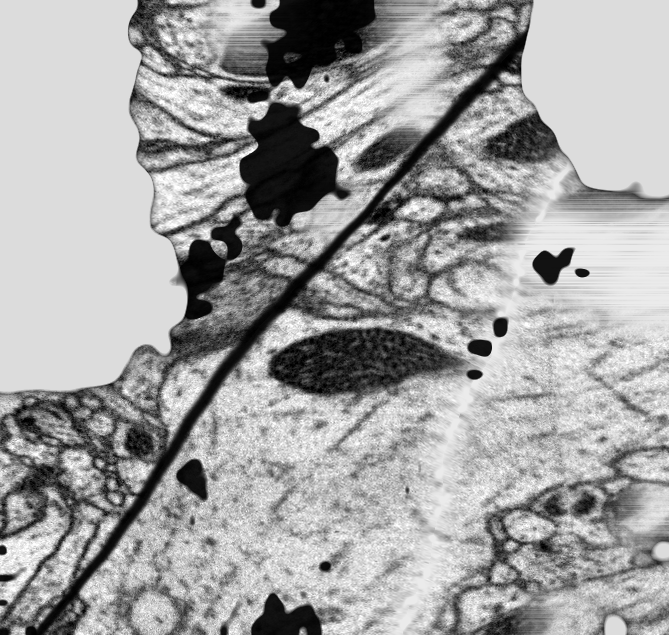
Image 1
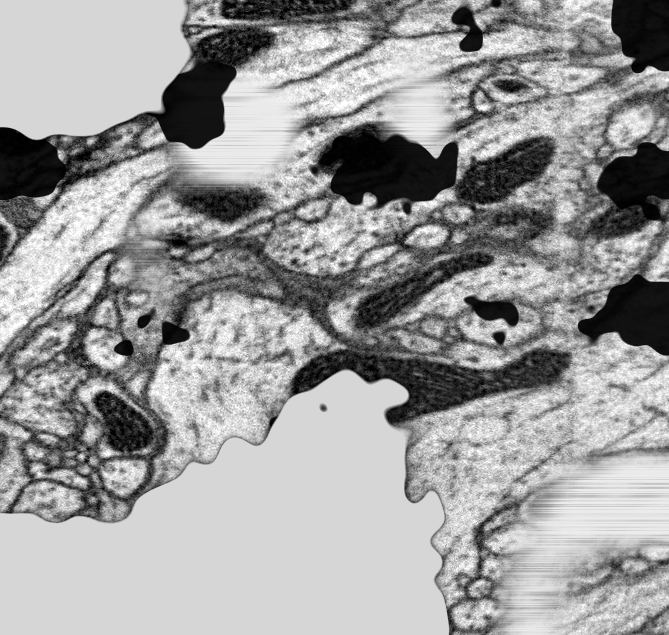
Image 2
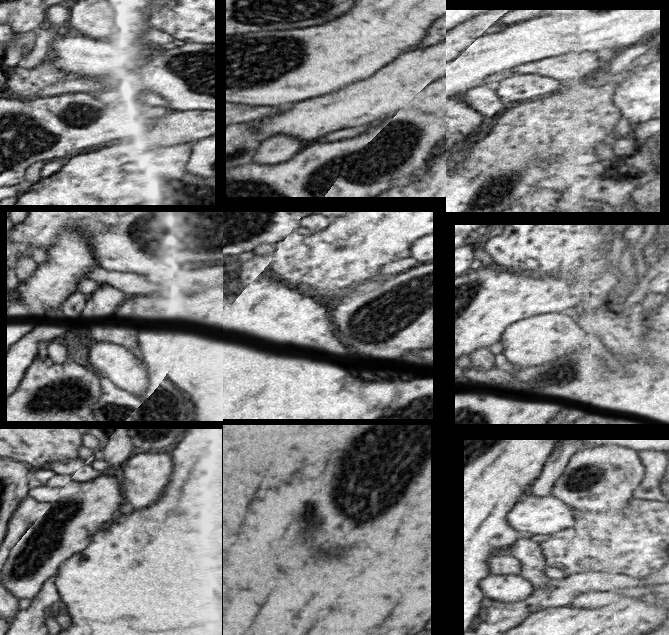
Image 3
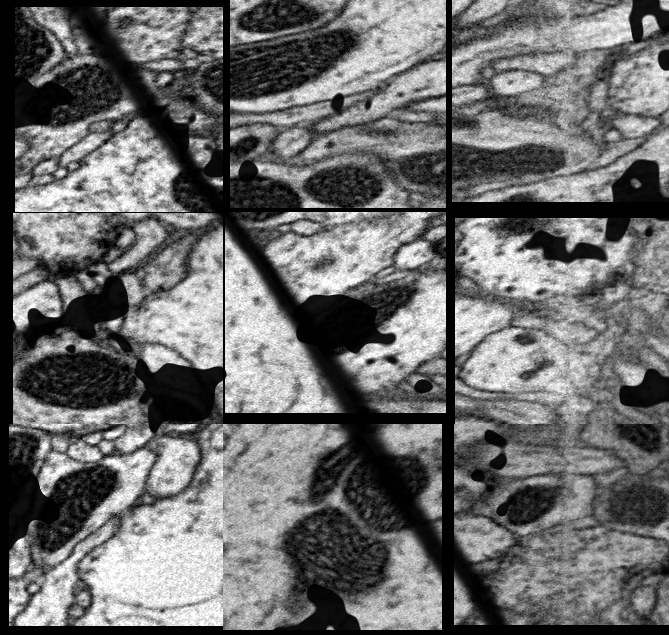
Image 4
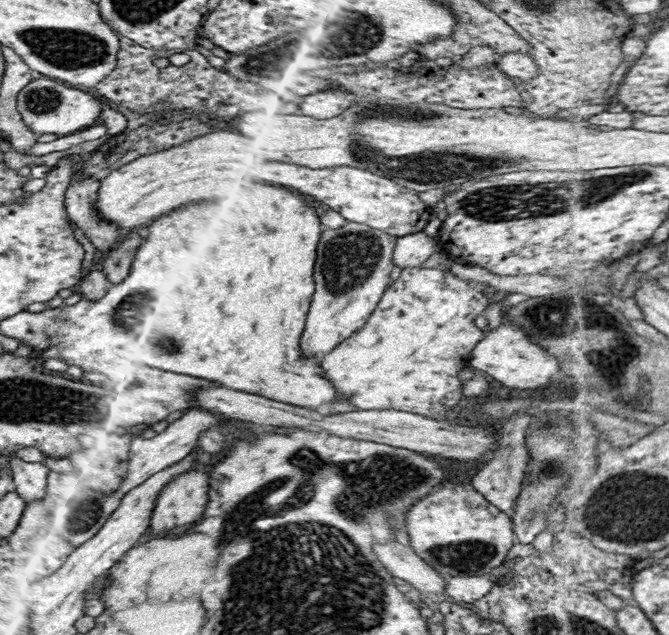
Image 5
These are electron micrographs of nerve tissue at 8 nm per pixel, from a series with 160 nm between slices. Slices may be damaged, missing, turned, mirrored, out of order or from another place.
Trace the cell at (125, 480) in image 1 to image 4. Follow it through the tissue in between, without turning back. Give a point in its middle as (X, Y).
(177, 457)

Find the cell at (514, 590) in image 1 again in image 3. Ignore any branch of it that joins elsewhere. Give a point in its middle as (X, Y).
(509, 589)

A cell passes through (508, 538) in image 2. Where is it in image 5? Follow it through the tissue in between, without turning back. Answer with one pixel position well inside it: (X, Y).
(456, 532)

